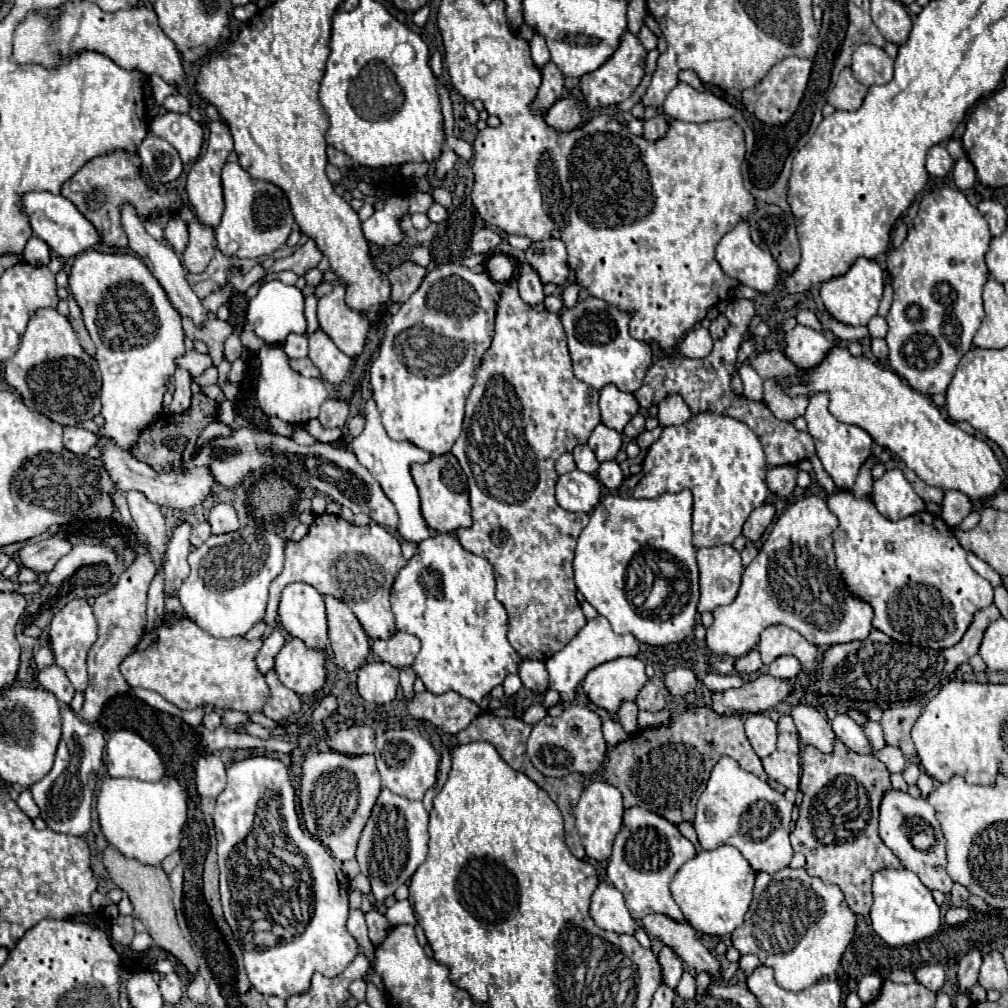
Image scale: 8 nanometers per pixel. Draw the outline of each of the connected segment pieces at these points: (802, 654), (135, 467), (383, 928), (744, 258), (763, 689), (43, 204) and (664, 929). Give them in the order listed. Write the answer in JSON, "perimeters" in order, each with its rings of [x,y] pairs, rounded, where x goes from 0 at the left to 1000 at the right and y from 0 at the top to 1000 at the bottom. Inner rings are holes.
{"perimeters":[[[[776,619],[764,621],[756,627],[752,647],[754,647],[754,653],[760,661],[778,649],[792,651],[792,655],[796,659],[796,667],[800,667],[800,669],[808,667],[812,653],[813,653],[808,639],[800,637],[800,633],[796,633],[790,625],[776,621]]],[[[97,431],[97,437],[95,437],[95,442],[99,442],[99,456],[103,458],[103,466],[107,468],[109,476],[115,480],[117,486],[121,488],[129,488],[129,486],[135,486],[135,488],[141,488],[149,498],[157,500],[157,502],[165,502],[165,504],[173,504],[173,506],[188,506],[196,500],[200,500],[210,482],[212,482],[212,472],[208,468],[208,464],[204,462],[196,462],[196,464],[190,464],[190,466],[181,466],[181,468],[153,468],[147,460],[135,456],[129,448],[125,448],[123,444],[119,444],[111,435],[105,435],[105,433],[99,433]]],[[[367,903],[363,907],[363,919],[365,919],[365,931],[371,938],[375,938],[383,931],[383,927],[387,925],[385,913],[381,911],[381,907],[375,907],[373,903]]],[[[732,220],[732,224],[722,230],[710,244],[710,252],[708,252],[710,260],[714,262],[714,266],[718,268],[720,274],[732,278],[734,282],[740,282],[752,290],[770,290],[772,282],[774,282],[774,266],[772,262],[768,262],[768,256],[762,250],[756,250],[742,232],[742,220]]],[[[754,669],[752,673],[740,677],[734,683],[708,687],[706,704],[710,708],[752,708],[772,700],[784,687],[788,687],[788,675],[772,675],[764,669]]],[[[26,190],[22,194],[22,208],[28,212],[32,230],[42,236],[58,254],[73,256],[75,252],[99,240],[95,226],[77,210],[77,206],[63,194],[52,190]]],[[[643,907],[637,913],[637,919],[645,929],[665,938],[669,946],[683,956],[683,960],[690,964],[704,964],[710,974],[714,974],[716,960],[712,950],[694,937],[694,933],[690,931],[690,923],[685,917],[673,917],[657,907]]]]}

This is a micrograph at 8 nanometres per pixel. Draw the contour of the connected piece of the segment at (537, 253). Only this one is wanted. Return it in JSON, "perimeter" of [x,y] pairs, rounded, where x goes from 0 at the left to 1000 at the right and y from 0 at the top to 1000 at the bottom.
{"perimeter":[[[544,236],[536,240],[528,240],[522,248],[522,258],[536,272],[538,280],[550,280],[558,284],[563,276],[563,260],[562,260],[562,244],[554,236]]]}

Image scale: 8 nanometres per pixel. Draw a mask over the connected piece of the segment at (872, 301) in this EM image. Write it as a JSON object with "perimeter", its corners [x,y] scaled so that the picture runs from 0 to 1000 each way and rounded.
{"perimeter":[[[851,256],[845,266],[831,276],[825,276],[813,284],[813,296],[823,310],[823,313],[841,323],[859,323],[871,310],[871,302],[877,290],[877,268],[861,256]]]}

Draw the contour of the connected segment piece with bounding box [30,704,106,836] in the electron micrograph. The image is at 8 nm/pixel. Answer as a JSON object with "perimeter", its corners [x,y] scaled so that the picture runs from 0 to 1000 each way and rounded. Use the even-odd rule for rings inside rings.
{"perimeter":[[[62,698],[62,732],[58,738],[54,760],[40,776],[30,780],[32,792],[40,802],[42,813],[54,825],[63,825],[69,829],[83,829],[89,823],[91,792],[95,784],[97,766],[101,760],[103,740],[105,740],[103,728],[91,718],[81,716],[71,706],[69,698]]]}

